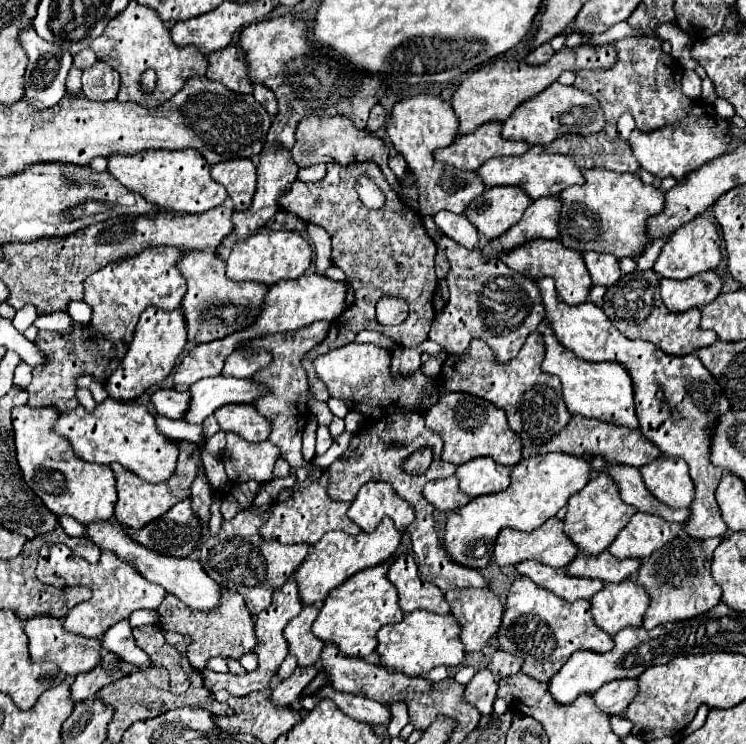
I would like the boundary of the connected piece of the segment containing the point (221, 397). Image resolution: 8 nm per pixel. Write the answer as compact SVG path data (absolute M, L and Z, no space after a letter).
M232 376L204 378L190 386L192 400L184 420L202 424L202 420L214 414L216 408L226 404L252 404L266 392L268 392L266 386L250 378L232 378Z

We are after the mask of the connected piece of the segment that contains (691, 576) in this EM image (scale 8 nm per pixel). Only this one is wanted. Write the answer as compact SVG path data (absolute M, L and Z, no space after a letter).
M682 530L672 542L668 542L668 546L662 546L660 550L656 550L656 554L642 562L636 582L648 590L652 600L650 608L644 614L642 626L646 630L666 622L694 618L702 612L708 612L720 602L722 590L710 576L712 552L720 542L722 538L710 538L708 542L692 542L692 538L688 538L688 534L684 534Z

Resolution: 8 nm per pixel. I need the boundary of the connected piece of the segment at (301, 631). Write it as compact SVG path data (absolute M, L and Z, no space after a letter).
M304 606L302 612L296 618L292 618L284 630L284 638L288 640L290 652L298 658L298 666L312 666L320 660L324 642L320 642L320 638L316 638L310 630L316 616L316 606Z

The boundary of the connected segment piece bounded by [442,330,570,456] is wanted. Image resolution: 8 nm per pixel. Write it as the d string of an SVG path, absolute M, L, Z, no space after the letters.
M538 330L528 336L518 356L504 364L500 364L496 356L488 352L486 342L472 340L464 354L448 356L444 360L442 364L444 386L446 392L466 392L492 402L496 408L502 408L508 416L510 428L522 440L524 456L532 456L546 440L558 434L570 420L566 404L562 400L560 380L540 370L542 358L544 358L544 342Z

